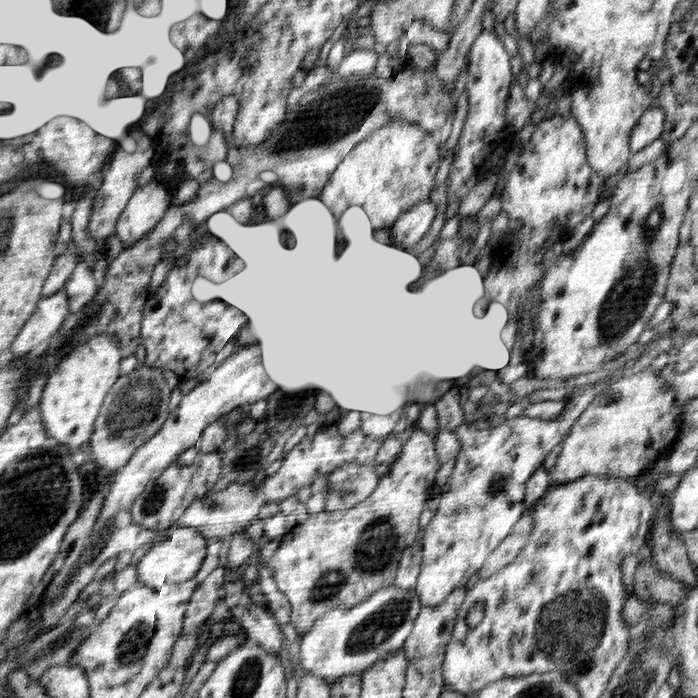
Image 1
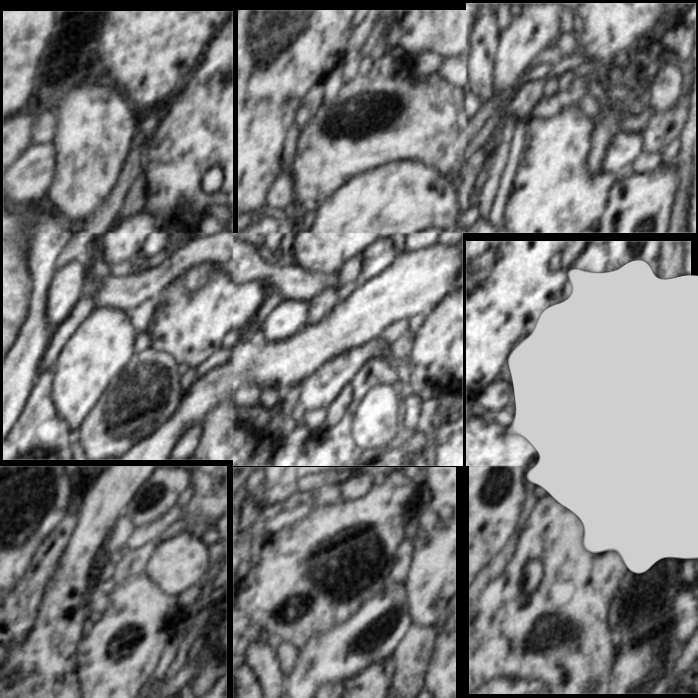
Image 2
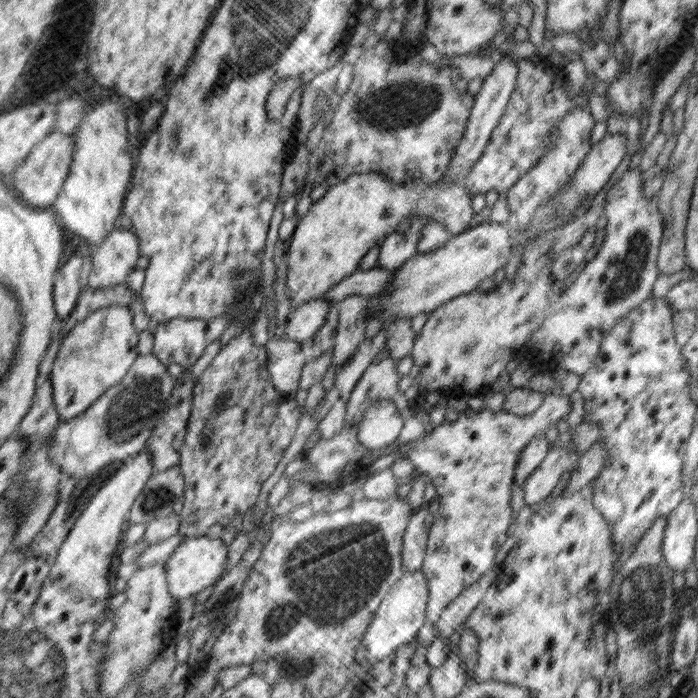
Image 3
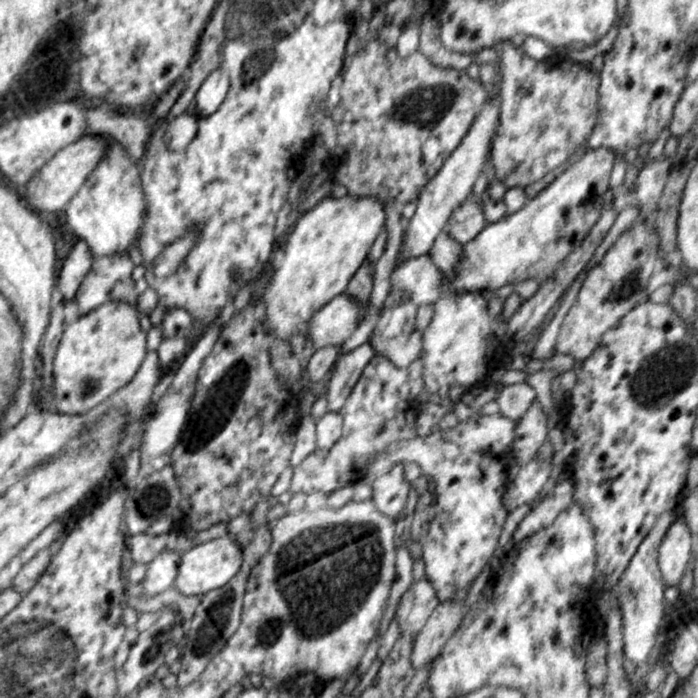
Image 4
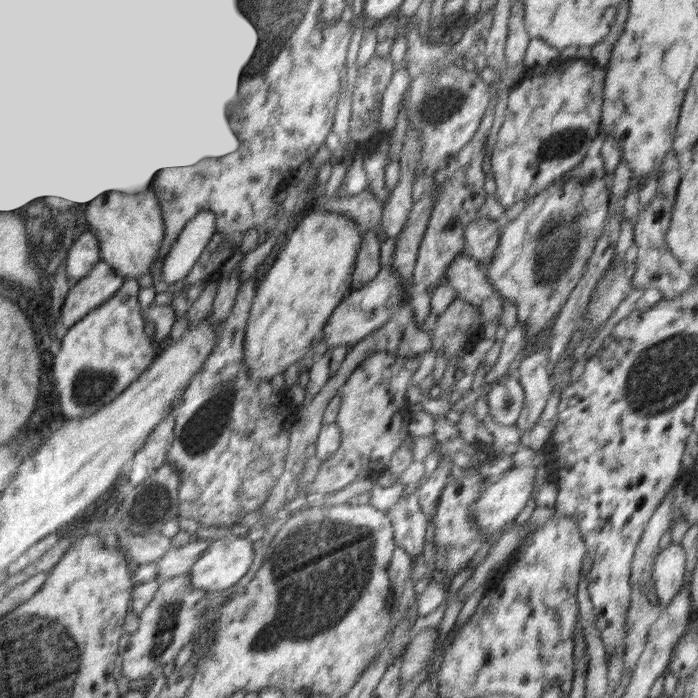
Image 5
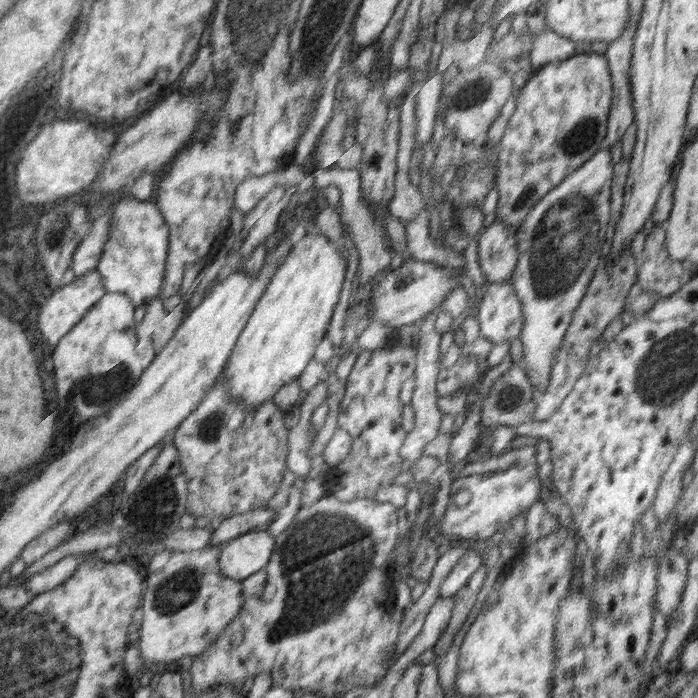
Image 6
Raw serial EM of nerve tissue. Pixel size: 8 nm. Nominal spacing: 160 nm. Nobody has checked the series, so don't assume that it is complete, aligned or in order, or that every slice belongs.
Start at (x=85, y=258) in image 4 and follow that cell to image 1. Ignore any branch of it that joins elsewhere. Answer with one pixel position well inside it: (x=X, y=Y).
(x=53, y=311)

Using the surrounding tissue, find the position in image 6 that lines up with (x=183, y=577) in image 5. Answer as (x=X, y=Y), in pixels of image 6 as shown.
(x=190, y=571)

